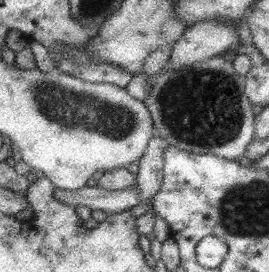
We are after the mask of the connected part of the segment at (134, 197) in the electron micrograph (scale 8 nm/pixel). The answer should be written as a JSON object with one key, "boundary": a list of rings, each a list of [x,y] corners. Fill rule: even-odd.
{"boundary":[[[137,182],[120,190],[106,190],[98,184],[88,183],[76,190],[55,189],[53,195],[62,204],[84,205],[92,211],[103,210],[107,214],[124,212],[139,204]]]}

